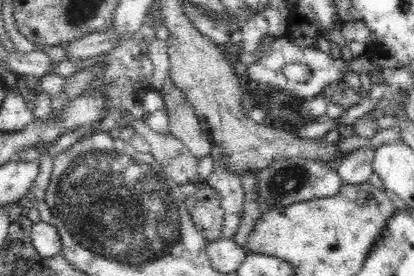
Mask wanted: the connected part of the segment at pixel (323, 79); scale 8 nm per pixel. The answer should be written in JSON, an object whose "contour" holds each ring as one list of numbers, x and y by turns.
{"contour":[[281,36,271,42,270,47,263,53,263,56,253,64,244,66,242,77,245,81,259,83,259,87,268,89,270,86,277,86,299,99,315,98,325,86,333,82,341,82,345,71,353,71,357,74,366,72,368,76,376,71,376,63,368,57,368,53,358,51,358,54,349,61,340,58,333,58,318,48,299,47,291,37]]}

